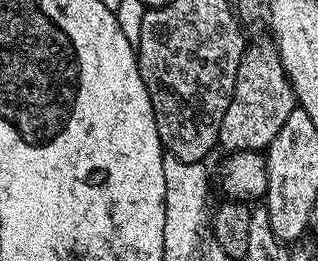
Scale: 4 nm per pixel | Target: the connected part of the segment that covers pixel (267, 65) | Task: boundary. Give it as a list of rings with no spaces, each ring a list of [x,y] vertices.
[[[271,38],[256,40],[247,45],[244,56],[241,58],[241,65],[238,66],[237,82],[233,90],[233,98],[226,108],[225,117],[222,118],[219,147],[225,148],[225,153],[233,152],[257,152],[267,149],[270,142],[286,126],[286,118],[298,107],[296,95],[292,89],[292,83],[288,80],[286,70],[282,66],[282,58],[276,49],[276,41]]]

